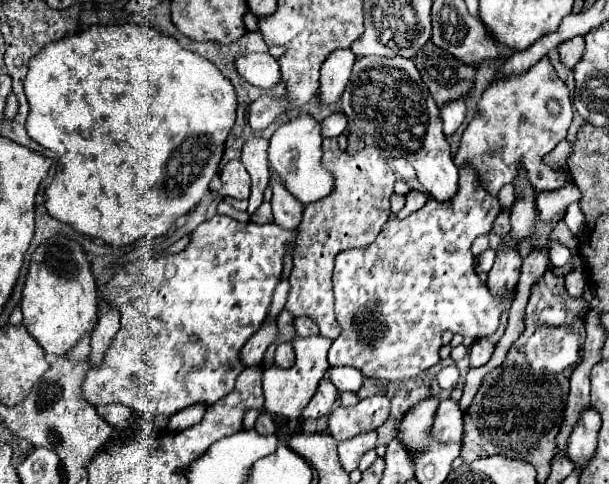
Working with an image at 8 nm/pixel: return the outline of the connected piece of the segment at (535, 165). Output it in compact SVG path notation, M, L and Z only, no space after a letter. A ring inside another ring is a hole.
M542 57L532 69L528 69L528 73L520 73L520 75L512 75L512 77L498 77L498 79L494 79L490 83L490 87L484 91L484 95L480 99L478 113L474 115L474 119L470 121L470 125L466 127L466 131L462 135L460 149L458 149L458 155L454 157L454 163L458 167L464 165L464 163L472 163L480 171L482 185L492 195L498 195L502 185L514 181L518 165L524 165L528 169L530 181L538 191L560 189L560 187L570 183L568 175L546 167L542 163L542 159L544 159L544 155L548 155L566 137L566 131L568 131L570 123L572 123L572 103L570 103L568 87L564 85L564 81L558 79L550 59ZM552 99L560 103L560 113L556 113L556 115L550 113L550 109L548 109L548 101L552 101Z

